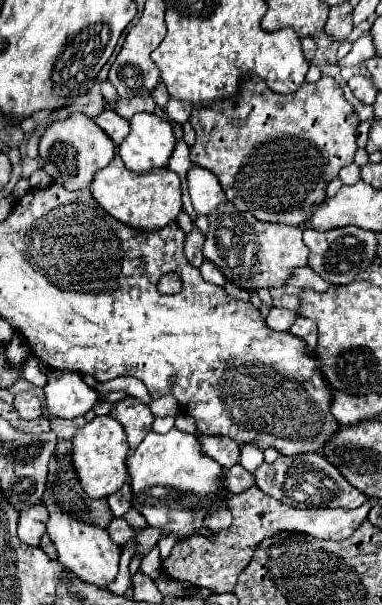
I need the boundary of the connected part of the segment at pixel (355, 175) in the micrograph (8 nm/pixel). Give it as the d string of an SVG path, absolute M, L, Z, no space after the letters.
M348 164L348 166L344 166L342 170L340 170L340 180L344 182L344 184L354 184L354 182L358 182L360 180L360 168L356 166L356 164Z

